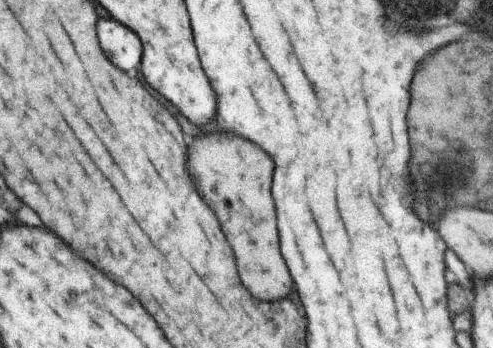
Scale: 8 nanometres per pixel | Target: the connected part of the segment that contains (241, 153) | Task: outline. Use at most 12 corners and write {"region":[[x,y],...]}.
{"region":[[232,132],[190,146],[190,174],[248,290],[294,294],[272,156]]}

